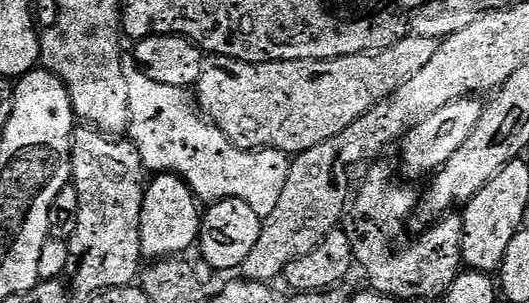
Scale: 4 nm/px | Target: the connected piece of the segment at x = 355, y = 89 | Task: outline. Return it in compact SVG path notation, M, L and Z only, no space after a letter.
M407 34L379 52L323 60L263 60L254 63L207 55L196 85L196 103L238 148L274 148L297 154L336 138L389 96L432 58L436 44Z

